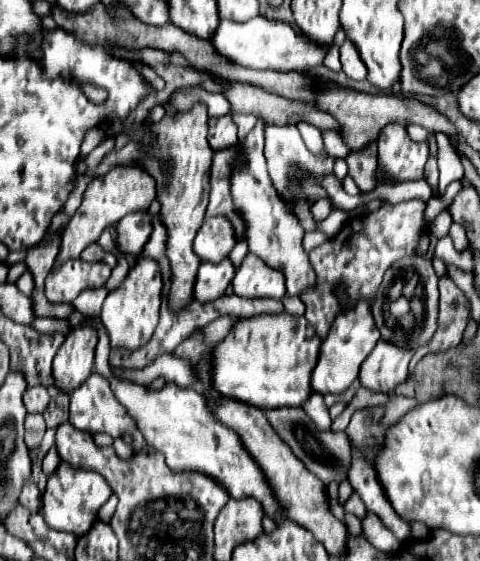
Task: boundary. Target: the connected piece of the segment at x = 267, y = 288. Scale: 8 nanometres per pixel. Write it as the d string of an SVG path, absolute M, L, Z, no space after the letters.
M247 253L247 257L239 265L231 285L233 285L235 295L281 299L287 293L285 275L279 269L265 265L263 259L259 259L253 253Z

